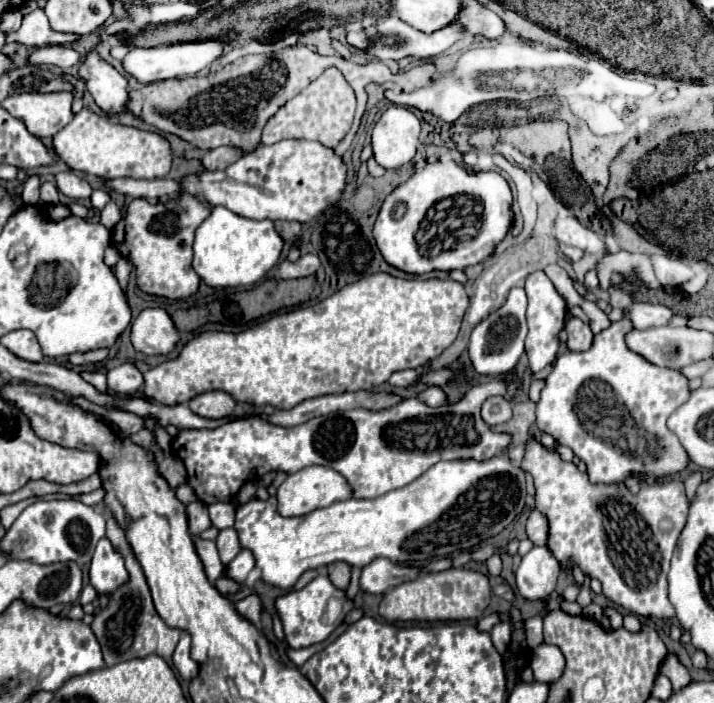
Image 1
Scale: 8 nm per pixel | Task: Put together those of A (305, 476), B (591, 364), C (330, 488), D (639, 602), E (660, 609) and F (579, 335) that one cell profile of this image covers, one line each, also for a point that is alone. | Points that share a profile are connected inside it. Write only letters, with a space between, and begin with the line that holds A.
A C
B
D E
F

